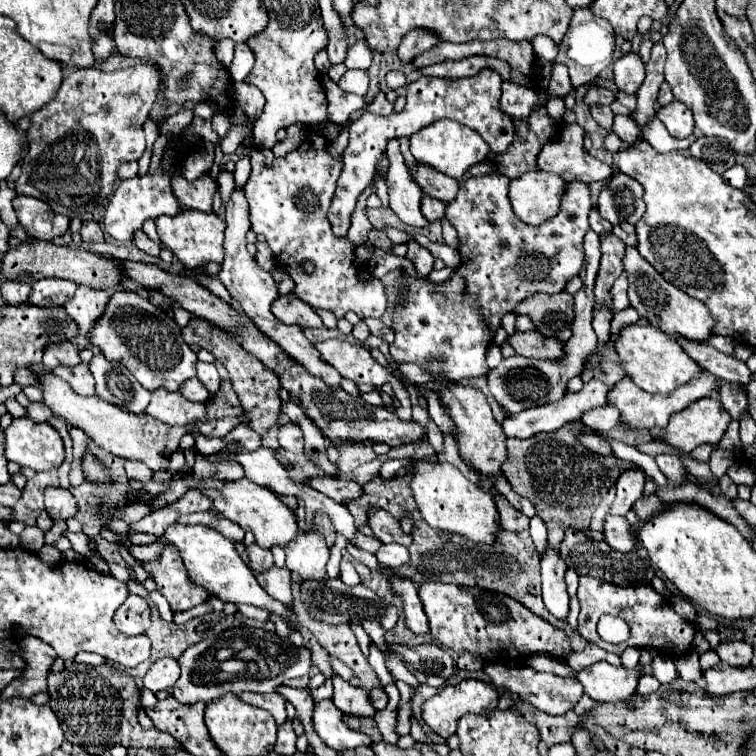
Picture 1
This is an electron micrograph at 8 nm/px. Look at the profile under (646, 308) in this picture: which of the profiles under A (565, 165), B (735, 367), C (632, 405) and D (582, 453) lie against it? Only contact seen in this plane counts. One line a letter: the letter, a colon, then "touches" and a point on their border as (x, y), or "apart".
A: apart
B: touches (689, 338)
C: apart
D: apart

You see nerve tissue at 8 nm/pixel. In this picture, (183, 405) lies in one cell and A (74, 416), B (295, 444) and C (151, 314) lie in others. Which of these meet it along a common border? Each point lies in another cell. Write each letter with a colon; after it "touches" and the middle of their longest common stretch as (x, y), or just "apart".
A: touches (168, 423)
B: apart
C: touches (165, 389)

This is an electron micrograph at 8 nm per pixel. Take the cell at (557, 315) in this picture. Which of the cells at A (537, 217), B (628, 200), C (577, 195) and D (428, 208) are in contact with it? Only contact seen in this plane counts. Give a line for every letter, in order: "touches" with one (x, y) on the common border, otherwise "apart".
A: apart
B: apart
C: touches (536, 293)
D: apart

